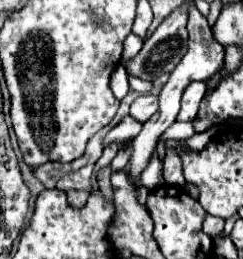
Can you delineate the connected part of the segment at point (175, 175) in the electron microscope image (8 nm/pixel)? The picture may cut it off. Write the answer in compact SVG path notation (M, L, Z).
M168 149L166 159L164 159L164 179L174 185L174 187L184 187L184 171L182 171L182 161L174 149Z

